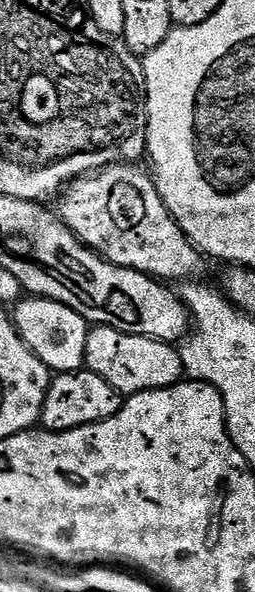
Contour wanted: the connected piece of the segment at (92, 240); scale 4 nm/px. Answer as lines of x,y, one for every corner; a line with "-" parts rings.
116,164
90,176
76,178
70,186
66,187
58,203
60,204
57,207
59,217
90,250
101,255
107,262
142,274
149,274
153,278
170,280
172,283
202,279
199,277
203,274
204,255
188,240
183,229
167,211
167,205
164,204
162,196
155,187
154,177
148,171
146,174
141,167
142,165
139,164

